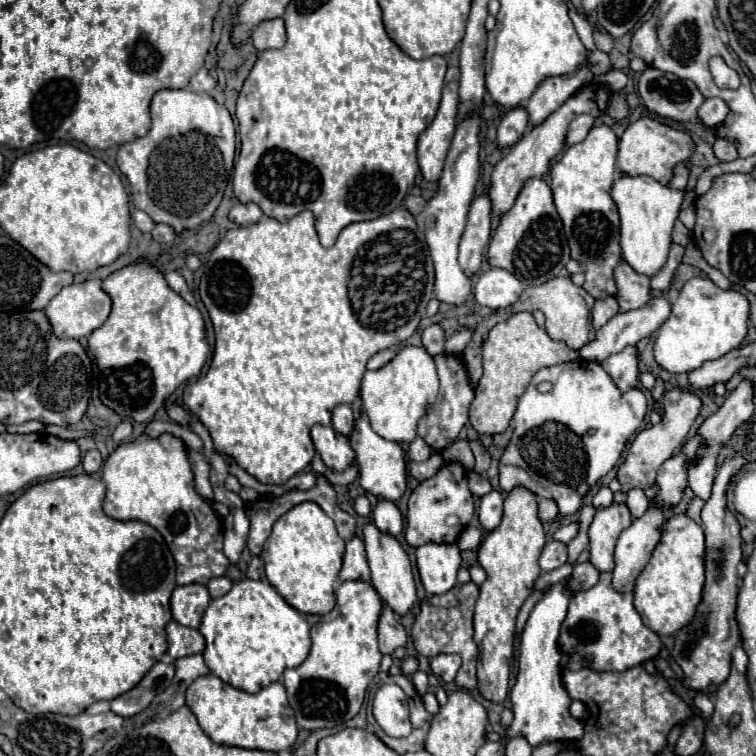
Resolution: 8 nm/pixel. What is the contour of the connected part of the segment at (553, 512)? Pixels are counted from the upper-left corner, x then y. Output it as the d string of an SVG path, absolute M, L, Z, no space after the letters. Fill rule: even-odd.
M540 500L540 502L538 502L538 514L540 514L540 518L542 518L544 522L554 520L554 518L558 516L558 506L556 506L556 502L552 502L552 500Z

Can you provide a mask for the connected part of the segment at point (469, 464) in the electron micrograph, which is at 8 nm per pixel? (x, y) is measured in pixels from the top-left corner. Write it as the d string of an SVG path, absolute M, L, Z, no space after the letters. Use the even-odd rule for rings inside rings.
M456 440L454 444L450 444L444 452L442 452L442 458L446 464L462 464L466 474L470 474L474 470L474 454L472 450L468 448L468 440Z

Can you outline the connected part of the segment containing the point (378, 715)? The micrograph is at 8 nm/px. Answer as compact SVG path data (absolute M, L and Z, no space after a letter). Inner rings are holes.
M385 684L378 688L374 696L374 718L378 726L388 736L408 736L410 726L410 713L407 696L404 690L396 684Z

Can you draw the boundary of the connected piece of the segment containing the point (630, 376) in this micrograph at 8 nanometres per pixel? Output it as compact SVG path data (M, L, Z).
M626 346L616 356L608 356L602 362L602 368L612 376L620 390L628 390L638 384L638 362L640 362L638 348Z

